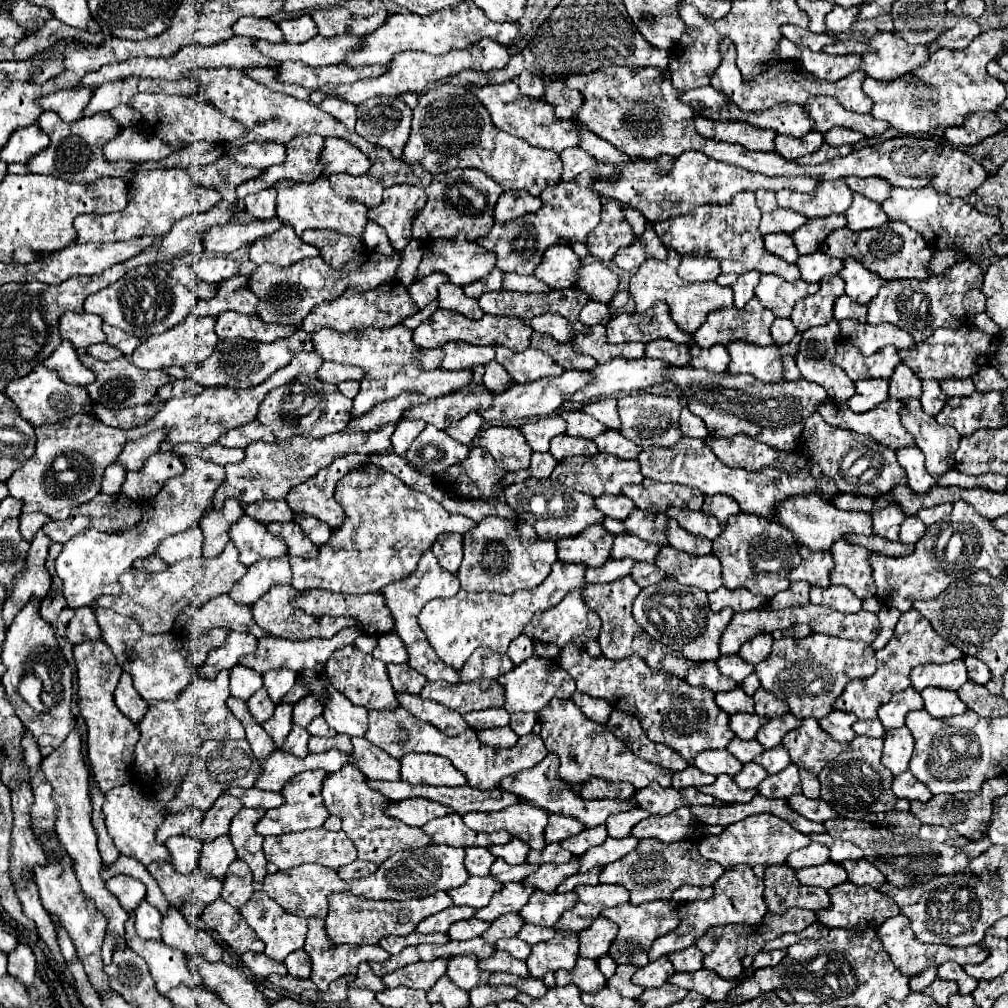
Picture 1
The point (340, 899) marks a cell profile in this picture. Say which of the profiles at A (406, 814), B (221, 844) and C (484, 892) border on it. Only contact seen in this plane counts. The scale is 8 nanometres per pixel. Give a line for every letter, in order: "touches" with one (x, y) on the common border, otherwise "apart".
A: apart
B: apart
C: touches (449, 896)

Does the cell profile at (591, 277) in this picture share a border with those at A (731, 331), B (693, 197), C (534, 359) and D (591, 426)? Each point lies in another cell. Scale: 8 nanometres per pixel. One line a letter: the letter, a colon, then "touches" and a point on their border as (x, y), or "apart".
A: apart
B: apart
C: apart
D: apart

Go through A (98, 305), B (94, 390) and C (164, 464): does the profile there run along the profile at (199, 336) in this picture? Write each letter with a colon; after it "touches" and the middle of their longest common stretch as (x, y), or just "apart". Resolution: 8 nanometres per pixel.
A: touches (167, 329)
B: touches (143, 367)
C: apart

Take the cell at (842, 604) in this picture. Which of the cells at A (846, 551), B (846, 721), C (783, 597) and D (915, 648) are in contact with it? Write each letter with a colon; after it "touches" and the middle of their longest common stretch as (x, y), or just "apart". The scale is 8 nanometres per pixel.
A: touches (849, 588)
B: apart
C: touches (809, 595)
D: apart

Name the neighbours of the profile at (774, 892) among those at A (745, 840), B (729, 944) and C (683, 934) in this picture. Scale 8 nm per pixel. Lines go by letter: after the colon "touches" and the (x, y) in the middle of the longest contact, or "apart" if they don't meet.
A: touches (775, 865)
B: touches (791, 909)
C: touches (762, 896)

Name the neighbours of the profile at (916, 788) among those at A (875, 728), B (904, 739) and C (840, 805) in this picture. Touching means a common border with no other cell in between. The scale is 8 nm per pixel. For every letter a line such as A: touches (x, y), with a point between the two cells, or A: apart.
A: apart
B: touches (901, 773)
C: touches (894, 793)

